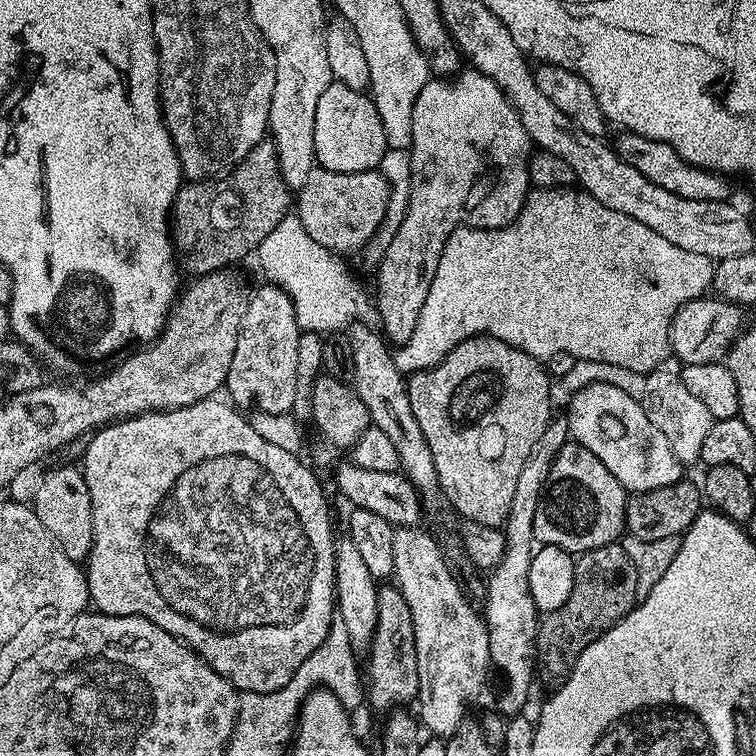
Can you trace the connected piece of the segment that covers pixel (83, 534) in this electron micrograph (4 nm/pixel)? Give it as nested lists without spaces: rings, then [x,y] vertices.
[[[49,467],[37,488],[38,494],[30,507],[35,512],[38,522],[46,526],[46,530],[52,535],[62,554],[66,554],[66,558],[77,562],[87,561],[92,549],[92,507],[83,471],[79,467]]]

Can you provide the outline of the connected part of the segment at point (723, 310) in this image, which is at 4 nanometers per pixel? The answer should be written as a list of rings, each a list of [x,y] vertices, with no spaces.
[[[701,298],[682,305],[674,314],[670,326],[670,352],[685,364],[719,364],[727,357],[732,344],[746,327],[745,309],[739,304],[730,304],[719,298]]]

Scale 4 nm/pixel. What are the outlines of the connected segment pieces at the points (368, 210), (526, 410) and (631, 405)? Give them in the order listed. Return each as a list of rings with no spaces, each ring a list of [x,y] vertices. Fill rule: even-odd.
[[[316,166],[306,178],[306,182],[298,189],[294,200],[295,215],[300,217],[306,233],[319,245],[335,254],[356,252],[367,240],[371,241],[384,225],[384,215],[388,209],[388,183],[379,170],[371,172],[335,172]]]
[[[471,336],[458,342],[458,346],[454,346],[454,350],[450,350],[450,354],[446,354],[446,358],[442,358],[442,362],[436,367],[411,373],[407,377],[406,383],[410,398],[410,410],[414,414],[414,418],[418,418],[418,426],[430,446],[434,466],[438,470],[440,489],[443,490],[451,511],[453,513],[456,511],[464,520],[473,520],[482,526],[500,528],[510,514],[510,502],[514,502],[514,490],[517,489],[518,476],[522,474],[522,466],[526,466],[530,454],[536,449],[538,438],[542,438],[542,430],[546,430],[546,426],[554,419],[554,412],[552,412],[552,385],[554,384],[550,379],[548,369],[541,361],[535,360],[530,354],[523,352],[521,348],[510,346],[498,338]]]
[[[588,384],[572,396],[566,419],[571,439],[586,446],[629,493],[645,492],[676,484],[682,478],[682,465],[674,458],[670,442],[662,430],[646,418],[646,410],[635,395],[616,384]]]

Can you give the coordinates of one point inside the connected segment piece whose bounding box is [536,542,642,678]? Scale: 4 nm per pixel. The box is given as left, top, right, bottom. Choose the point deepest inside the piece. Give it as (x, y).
(605, 580)

